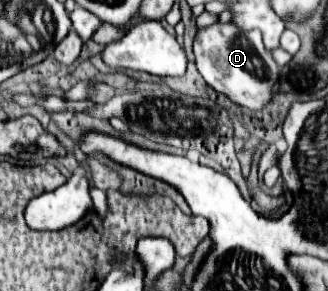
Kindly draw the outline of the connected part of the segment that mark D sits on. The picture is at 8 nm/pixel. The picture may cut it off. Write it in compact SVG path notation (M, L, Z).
M232 21L200 29L194 39L194 57L200 75L216 93L250 109L262 109L270 101L278 83L280 67L272 55L266 53L262 35L258 31L242 31Z

